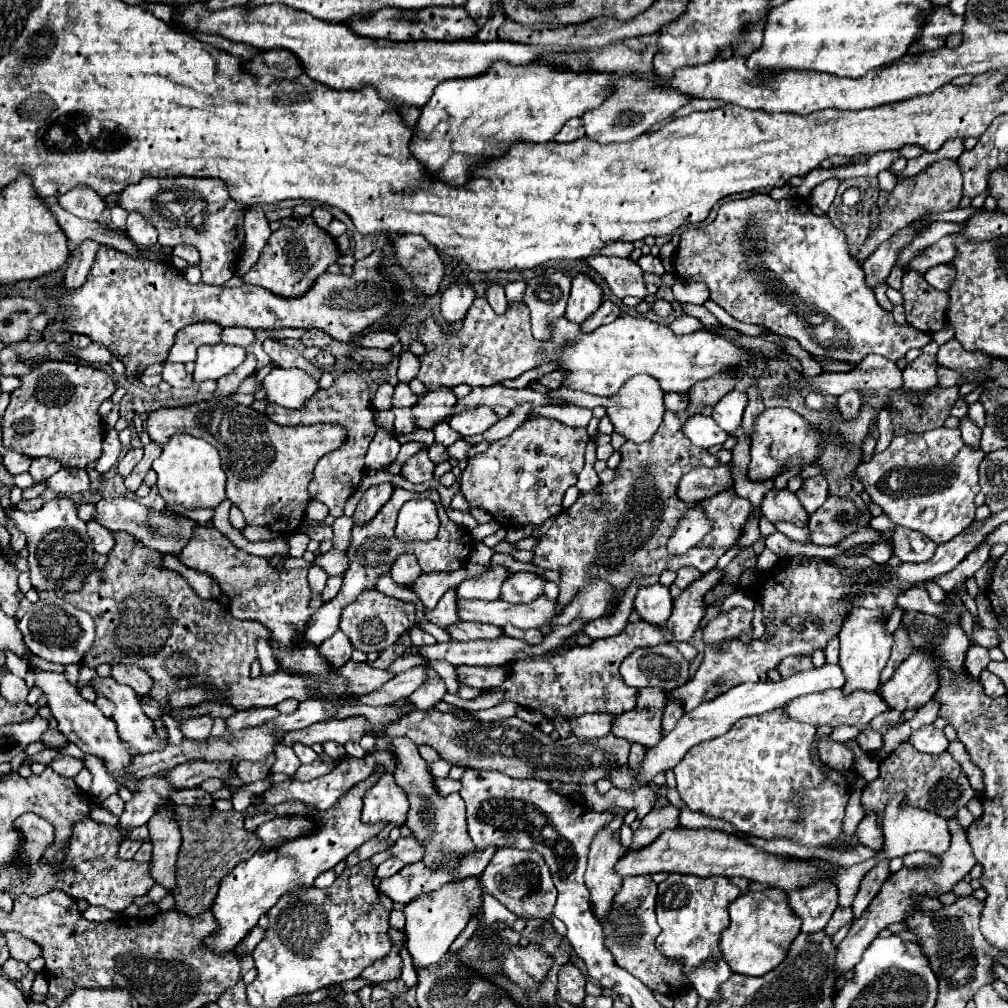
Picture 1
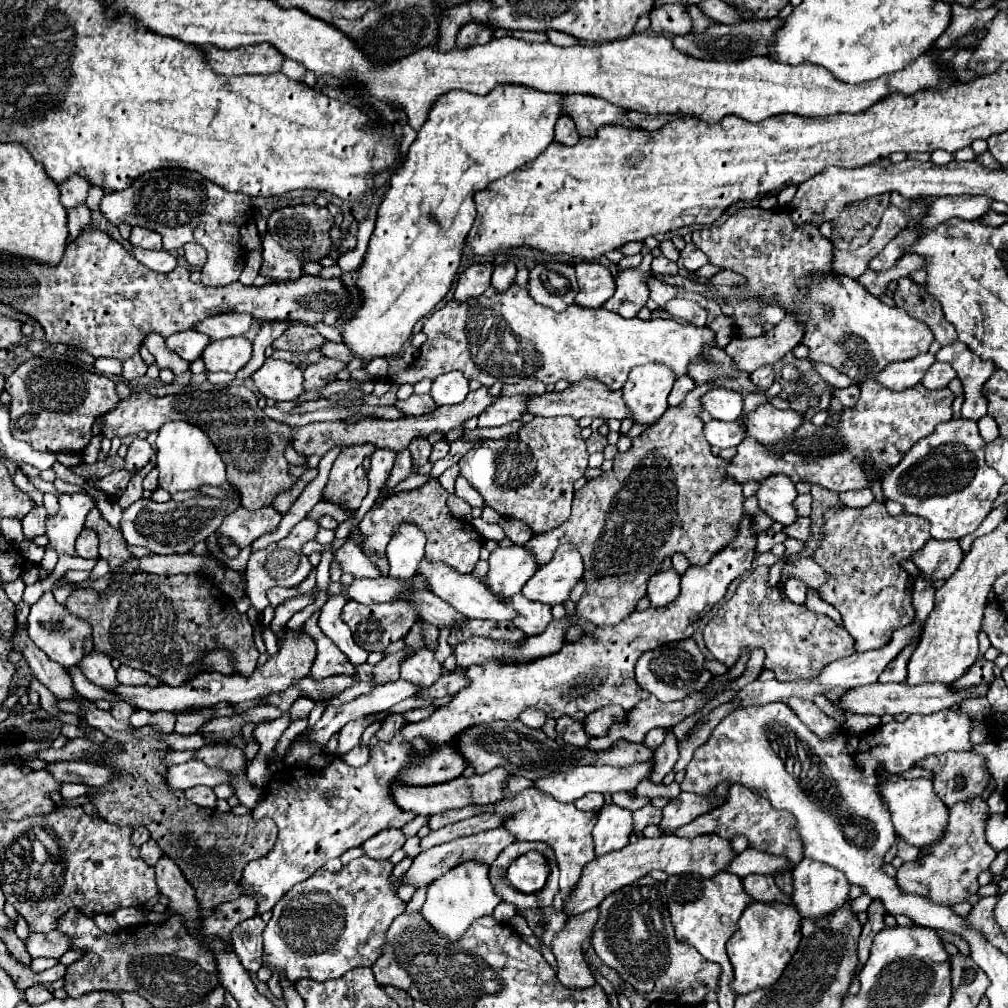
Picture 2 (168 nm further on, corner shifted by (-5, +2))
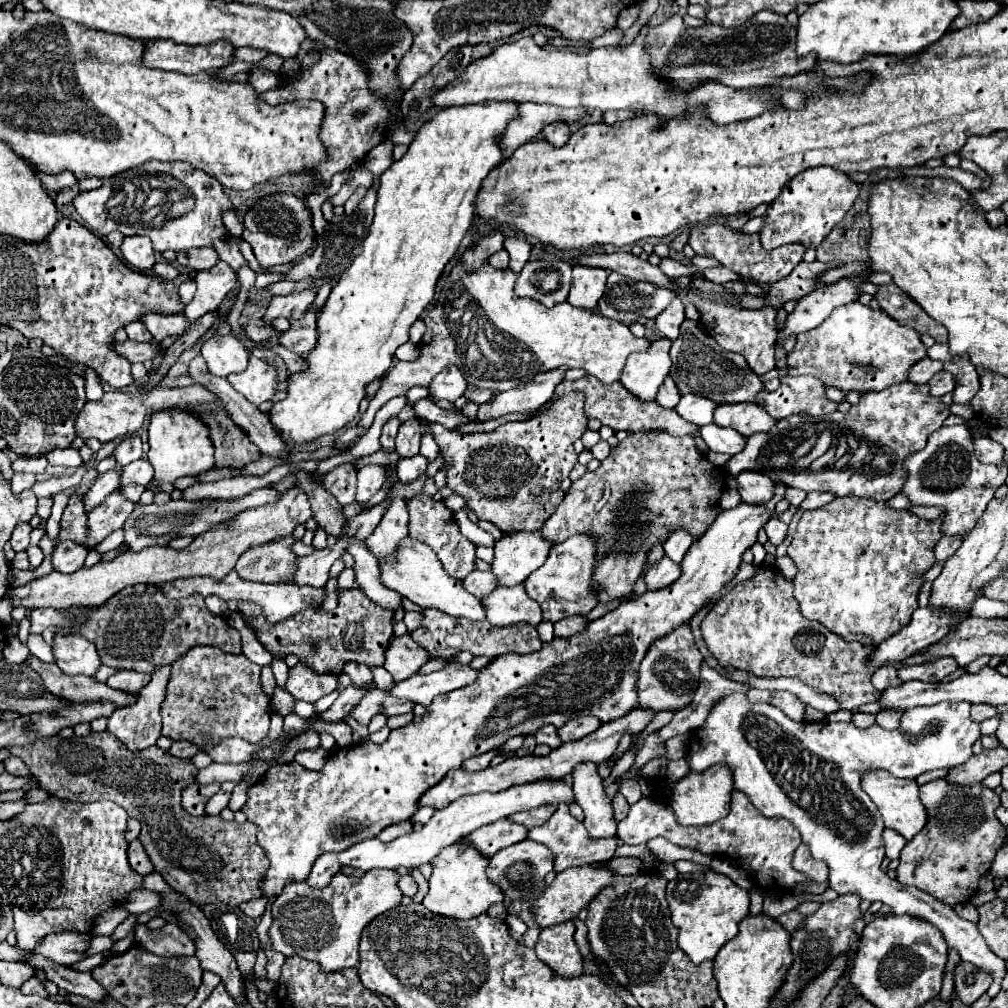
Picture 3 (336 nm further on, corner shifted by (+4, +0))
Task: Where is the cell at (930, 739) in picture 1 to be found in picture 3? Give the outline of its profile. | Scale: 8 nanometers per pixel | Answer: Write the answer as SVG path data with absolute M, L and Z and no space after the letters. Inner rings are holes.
M732 692L724 698L720 698L712 710L708 712L706 722L690 736L688 740L688 764L692 772L702 772L718 762L724 762L734 772L734 786L736 790L742 790L748 794L752 804L764 814L764 816L782 816L790 820L802 834L802 842L810 846L810 852L814 858L826 860L830 868L830 884L836 886L838 894L852 894L858 892L864 900L870 902L884 902L892 908L894 914L912 914L918 918L924 918L938 926L938 930L944 934L944 940L950 948L956 948L962 956L962 960L972 962L974 966L988 970L994 976L992 986L988 988L990 998L1000 992L1000 982L1004 978L1004 960L992 954L988 950L988 944L984 942L982 934L978 932L976 924L962 920L952 906L932 898L930 894L914 888L914 886L902 886L900 882L888 878L886 872L882 872L880 864L884 860L884 848L880 834L884 830L884 822L880 818L878 808L872 804L868 794L860 788L860 774L864 770L888 770L896 778L918 778L920 774L934 770L934 768L954 768L972 756L974 742L980 740L980 726L968 718L970 704L968 702L938 702L932 706L916 706L904 712L902 724L898 730L884 730L878 724L870 728L856 728L850 722L796 722L790 720L780 708L770 704L754 704L748 700L746 694ZM926 728L932 728L932 734L924 734Z

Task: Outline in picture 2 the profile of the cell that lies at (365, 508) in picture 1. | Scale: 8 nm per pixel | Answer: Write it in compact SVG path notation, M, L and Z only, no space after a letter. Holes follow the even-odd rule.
M409 450L399 452L397 460L395 460L395 466L393 466L393 470L391 470L391 474L389 474L389 478L387 478L387 482L385 482L379 498L383 498L389 492L389 488L395 488L399 482L403 482L405 478L409 478L411 474L413 474L413 464L411 464Z

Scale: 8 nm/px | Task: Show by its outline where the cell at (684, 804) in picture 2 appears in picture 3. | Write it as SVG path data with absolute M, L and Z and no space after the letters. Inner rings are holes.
M716 764L706 768L704 772L690 772L682 780L678 780L672 788L672 808L680 824L712 824L722 820L730 812L730 800L734 792L732 770L726 764Z

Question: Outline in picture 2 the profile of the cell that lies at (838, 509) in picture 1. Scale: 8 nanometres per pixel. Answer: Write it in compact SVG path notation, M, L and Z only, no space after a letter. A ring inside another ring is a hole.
M797 518L797 524L791 524L789 528L783 528L783 532L789 538L797 538L797 540L809 540L811 536L811 518Z

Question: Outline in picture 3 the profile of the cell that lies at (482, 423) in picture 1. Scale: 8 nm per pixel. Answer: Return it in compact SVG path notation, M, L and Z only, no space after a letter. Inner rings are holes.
M562 366L556 370L548 370L544 374L536 374L534 380L520 384L508 392L496 394L496 398L492 402L486 402L480 406L478 418L480 420L494 420L494 418L500 418L510 412L538 410L542 404L546 404L552 398L554 388L564 380L566 370L568 368Z

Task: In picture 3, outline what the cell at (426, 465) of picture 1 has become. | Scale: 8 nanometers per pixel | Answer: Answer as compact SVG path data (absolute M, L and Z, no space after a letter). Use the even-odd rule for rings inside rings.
M418 418L406 420L396 436L396 452L402 458L410 458L416 456L420 450L420 422Z

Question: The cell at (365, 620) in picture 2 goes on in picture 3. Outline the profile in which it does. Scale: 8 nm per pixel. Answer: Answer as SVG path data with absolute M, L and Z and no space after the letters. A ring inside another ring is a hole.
M340 588L338 606L334 610L308 606L292 618L280 620L276 624L264 618L264 612L256 602L238 602L238 612L244 616L246 624L252 626L258 642L270 654L276 658L294 654L304 666L318 674L342 674L346 662L358 662L370 668L384 666L384 650L388 648L388 638L392 638L394 626L394 612L372 602L362 590L356 588Z

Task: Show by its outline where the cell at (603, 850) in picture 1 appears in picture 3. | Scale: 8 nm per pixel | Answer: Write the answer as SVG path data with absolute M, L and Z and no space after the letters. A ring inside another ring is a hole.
M580 762L574 766L574 802L584 812L584 826L592 838L616 836L616 820L612 816L612 804L602 788L596 762Z

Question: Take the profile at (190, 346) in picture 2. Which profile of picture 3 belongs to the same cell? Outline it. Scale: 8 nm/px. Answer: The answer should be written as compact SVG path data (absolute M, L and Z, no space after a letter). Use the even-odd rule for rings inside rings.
M126 340L126 342L122 342L122 344L118 344L118 342L114 342L112 344L112 350L118 354L118 356L122 356L122 358L126 358L128 362L144 362L144 360L154 360L156 358L156 354L158 354L158 350L160 350L160 346L152 346L150 342L148 344L136 344L136 342L132 342L132 340Z

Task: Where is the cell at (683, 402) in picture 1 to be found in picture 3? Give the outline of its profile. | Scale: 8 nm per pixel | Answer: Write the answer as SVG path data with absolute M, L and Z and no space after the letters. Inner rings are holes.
M668 376L668 378L664 380L664 384L660 386L660 390L658 390L656 402L658 402L660 406L664 406L664 408L674 408L678 400L680 400L680 392L676 390L676 384L674 384L672 378Z

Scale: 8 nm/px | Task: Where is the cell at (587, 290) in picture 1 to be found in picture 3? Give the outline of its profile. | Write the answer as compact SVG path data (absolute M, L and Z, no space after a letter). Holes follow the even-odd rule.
M574 266L572 278L574 278L574 282L572 282L572 288L568 294L568 302L576 308L594 310L606 290L608 272L602 268Z

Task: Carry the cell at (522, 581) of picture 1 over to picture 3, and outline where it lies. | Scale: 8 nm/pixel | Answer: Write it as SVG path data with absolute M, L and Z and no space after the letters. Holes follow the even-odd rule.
M576 534L570 536L566 542L554 544L548 554L548 560L526 578L524 586L528 590L528 596L540 604L544 620L558 622L566 616L576 614L586 616L598 604L598 598L594 594L596 588L592 582L596 562L594 556L596 556L596 538L590 534Z

